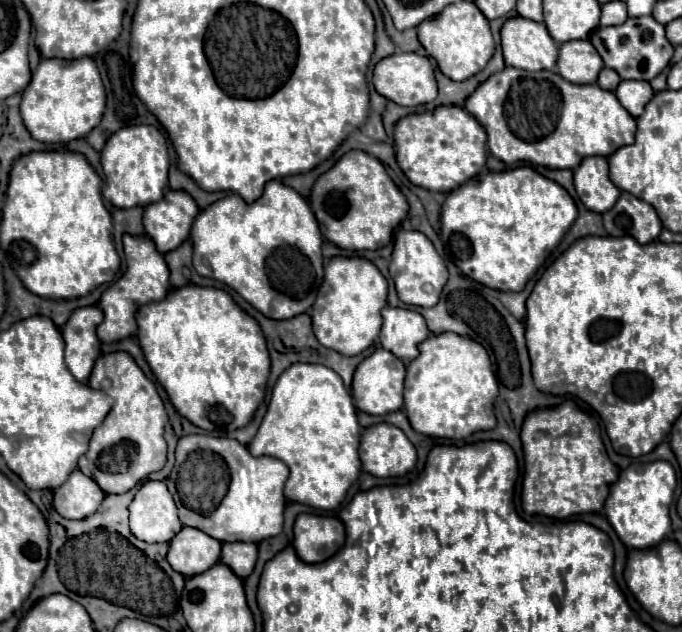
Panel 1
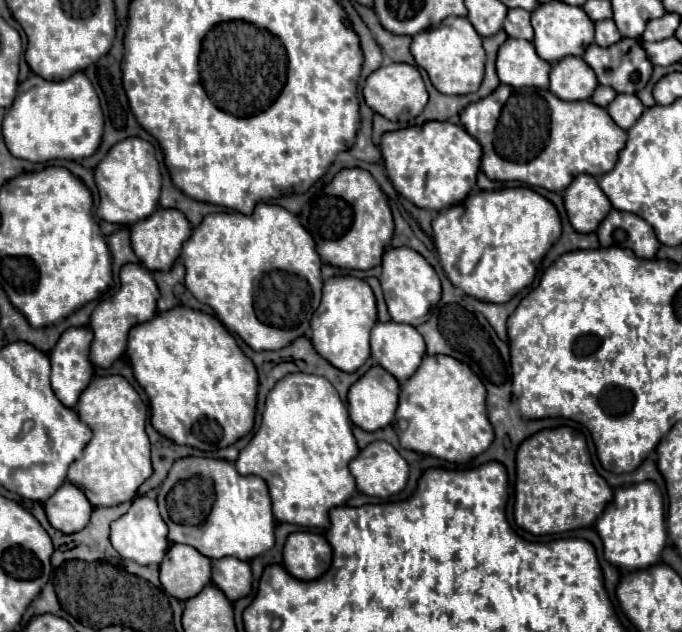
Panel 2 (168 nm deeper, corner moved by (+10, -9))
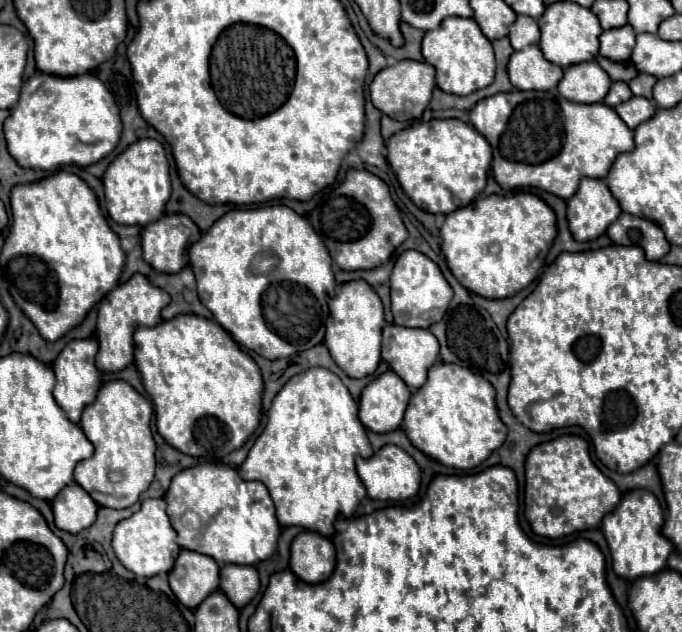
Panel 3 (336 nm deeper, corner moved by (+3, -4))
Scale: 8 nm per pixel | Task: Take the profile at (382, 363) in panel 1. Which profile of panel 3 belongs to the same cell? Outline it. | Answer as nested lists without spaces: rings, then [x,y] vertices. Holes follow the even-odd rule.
[[[385,371],[363,389],[359,398],[359,419],[375,433],[393,431],[401,425],[409,397],[411,391],[405,381],[393,371]]]

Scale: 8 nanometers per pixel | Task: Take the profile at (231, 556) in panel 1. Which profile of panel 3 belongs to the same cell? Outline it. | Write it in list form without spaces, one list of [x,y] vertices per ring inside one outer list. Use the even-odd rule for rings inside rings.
[[[229,563],[221,569],[219,589],[235,603],[235,607],[245,607],[259,591],[259,573],[255,567],[243,567]]]

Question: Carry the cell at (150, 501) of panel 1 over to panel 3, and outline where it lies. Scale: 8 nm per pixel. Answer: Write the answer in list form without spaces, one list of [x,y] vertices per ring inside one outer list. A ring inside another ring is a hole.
[[[145,499],[137,513],[133,513],[129,519],[123,519],[117,523],[117,527],[113,531],[113,549],[115,549],[115,555],[119,557],[119,561],[129,571],[133,571],[135,575],[151,577],[151,575],[171,571],[175,557],[181,549],[175,539],[177,539],[175,529],[171,527],[169,517],[165,513],[165,501],[163,499]]]

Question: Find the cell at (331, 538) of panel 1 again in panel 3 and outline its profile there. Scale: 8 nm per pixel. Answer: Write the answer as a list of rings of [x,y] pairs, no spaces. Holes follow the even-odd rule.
[[[315,531],[299,533],[291,543],[291,571],[305,583],[321,583],[335,569],[335,547],[329,537]]]

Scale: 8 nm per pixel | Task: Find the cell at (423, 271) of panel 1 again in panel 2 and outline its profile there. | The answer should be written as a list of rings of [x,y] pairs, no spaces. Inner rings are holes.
[[[388,248],[382,256],[381,269],[379,280],[392,320],[412,326],[422,324],[442,294],[440,278],[434,268],[412,248]]]

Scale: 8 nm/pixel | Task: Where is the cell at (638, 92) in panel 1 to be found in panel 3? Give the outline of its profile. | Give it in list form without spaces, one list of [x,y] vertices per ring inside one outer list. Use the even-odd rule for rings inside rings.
[[[633,95],[631,99],[619,103],[615,107],[617,115],[627,123],[629,129],[635,129],[639,123],[647,121],[653,113],[655,113],[655,105],[651,101],[647,101],[645,97],[637,97]]]

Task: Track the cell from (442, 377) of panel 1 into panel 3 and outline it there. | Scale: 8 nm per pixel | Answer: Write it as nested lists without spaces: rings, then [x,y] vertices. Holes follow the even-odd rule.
[[[437,361],[429,369],[429,377],[427,377],[425,385],[413,393],[413,397],[407,405],[401,429],[407,433],[407,437],[419,451],[423,451],[425,455],[437,459],[439,463],[443,463],[447,467],[455,467],[455,469],[477,467],[495,449],[499,449],[507,437],[507,427],[503,425],[503,421],[497,415],[495,389],[491,387],[491,383],[487,383],[481,375],[473,373],[467,367],[459,367],[455,363],[445,363],[445,361]]]

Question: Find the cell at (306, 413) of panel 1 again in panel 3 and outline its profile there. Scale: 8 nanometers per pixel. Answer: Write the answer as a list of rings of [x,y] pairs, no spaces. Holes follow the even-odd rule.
[[[313,367],[291,377],[283,385],[267,415],[267,427],[255,439],[245,463],[239,467],[239,475],[247,481],[261,481],[267,485],[277,507],[277,519],[283,527],[299,525],[331,537],[337,515],[351,517],[359,501],[365,497],[365,487],[355,471],[355,459],[373,455],[365,427],[357,417],[355,399],[335,373],[323,367]]]

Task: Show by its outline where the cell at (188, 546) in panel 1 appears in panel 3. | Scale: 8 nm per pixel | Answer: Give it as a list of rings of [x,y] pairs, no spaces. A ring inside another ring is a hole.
[[[181,549],[175,567],[169,571],[169,585],[185,607],[195,609],[219,587],[219,567],[209,555]]]

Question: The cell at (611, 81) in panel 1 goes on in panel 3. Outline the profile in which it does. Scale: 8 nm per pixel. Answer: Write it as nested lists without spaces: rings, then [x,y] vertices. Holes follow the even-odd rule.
[[[615,81],[613,85],[611,85],[611,89],[609,89],[609,93],[607,93],[607,97],[605,97],[605,105],[609,105],[609,107],[615,107],[617,103],[621,103],[623,99],[629,99],[633,93],[631,93],[631,89],[629,89],[629,85],[627,83],[623,83],[623,81]]]

